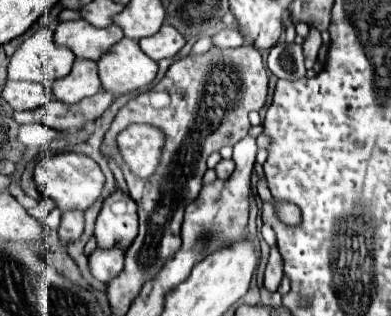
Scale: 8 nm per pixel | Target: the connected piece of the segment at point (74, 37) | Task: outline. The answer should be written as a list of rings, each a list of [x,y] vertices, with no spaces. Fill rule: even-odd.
[[[85,19],[63,21],[63,23],[59,23],[57,29],[55,29],[55,43],[69,47],[69,49],[75,53],[75,57],[79,57],[79,59],[91,59],[91,61],[97,61],[111,45],[115,45],[115,43],[121,41],[121,39],[123,39],[123,29],[121,29],[121,27],[109,25],[109,27],[99,29],[99,27],[93,27],[91,23],[87,23]]]

